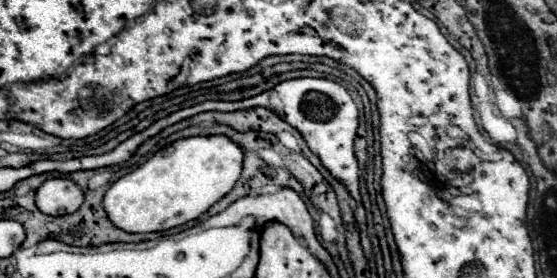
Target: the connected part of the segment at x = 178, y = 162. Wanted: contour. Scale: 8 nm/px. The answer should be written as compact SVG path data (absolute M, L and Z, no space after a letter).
M189 136L155 152L143 166L125 174L103 196L109 220L125 232L161 232L197 220L239 180L243 148L231 138Z

